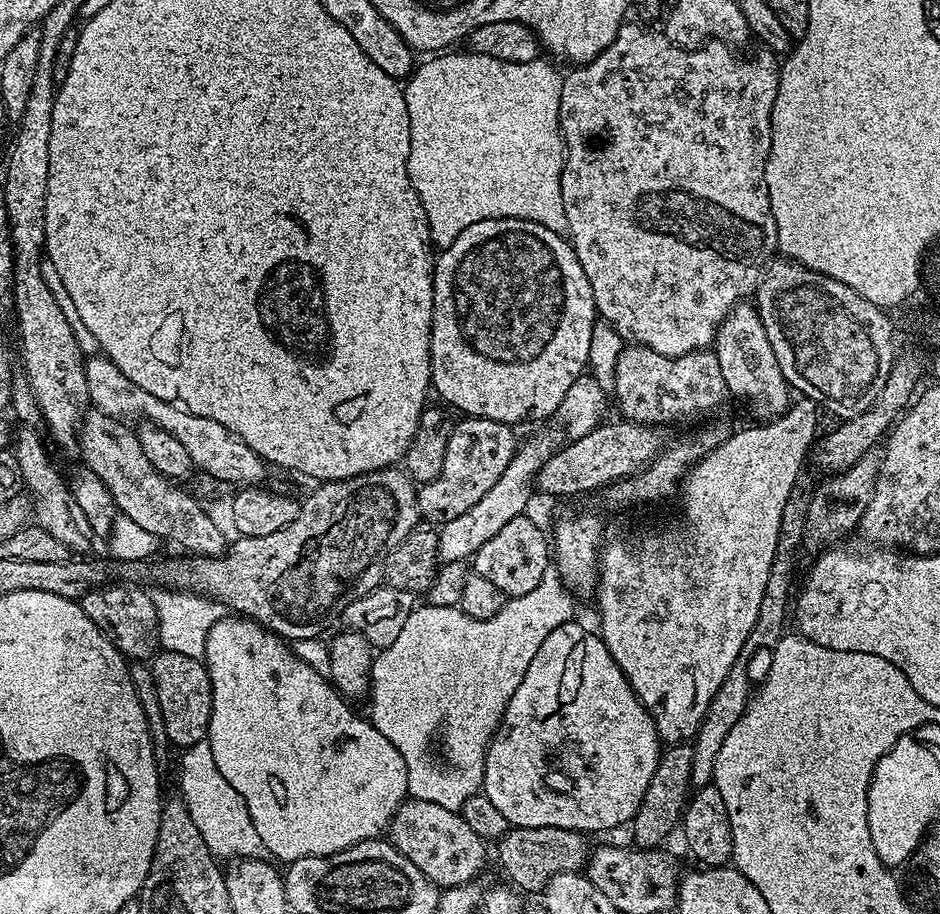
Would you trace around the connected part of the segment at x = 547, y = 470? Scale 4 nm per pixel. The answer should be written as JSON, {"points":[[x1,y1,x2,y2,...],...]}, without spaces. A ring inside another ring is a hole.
{"points":[[623,418,617,424,601,422,590,434,565,443,565,448,553,451,550,459,536,476,535,487,548,496,580,496,583,492,594,492,598,488,615,485,617,480,643,472,665,447,666,441,659,427,637,424]]}

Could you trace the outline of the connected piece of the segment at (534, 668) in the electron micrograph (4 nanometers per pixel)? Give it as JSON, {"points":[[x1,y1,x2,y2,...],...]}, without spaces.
{"points":[[569,622,558,626,546,637,546,642,538,646,538,654,534,654,534,662,530,662,530,670,526,670,526,678,518,682,518,690,514,690,514,698,504,711,503,720,499,721,494,735,488,741,484,754,484,787,482,795,494,802,494,807,506,818,509,826,514,828,565,828,585,834,604,832,607,828,616,828,619,824,627,825,639,808,642,790,646,788,659,764,662,753,662,741,656,732,650,714,642,706,640,699,634,694,630,682,622,674,622,670,610,658,610,650,606,650,603,640,595,631,583,628,577,622]]}

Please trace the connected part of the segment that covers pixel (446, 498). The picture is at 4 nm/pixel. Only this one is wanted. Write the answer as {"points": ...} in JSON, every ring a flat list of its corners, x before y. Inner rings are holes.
{"points":[[469,416,461,421,460,425,457,423,453,427,450,438,446,442,446,458,442,458,442,470,438,478,434,478,429,484,419,485,417,491,417,506,425,521,428,519,430,523,436,524,432,526,443,526,450,518,458,518,458,514,466,514,466,510,470,510,470,506,474,506,478,498,482,498,482,494,486,494,486,490,490,490,490,486,494,486,498,478,502,478,506,466,510,466,518,447,516,436,512,433,515,431,507,424,481,416]]}

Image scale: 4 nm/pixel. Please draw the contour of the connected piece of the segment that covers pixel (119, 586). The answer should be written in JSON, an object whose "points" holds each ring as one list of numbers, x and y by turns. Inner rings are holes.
{"points":[[109,582,92,588,78,601,80,609,102,630,102,634,132,662,148,662,160,648,160,631,151,595,143,587,123,582]]}

